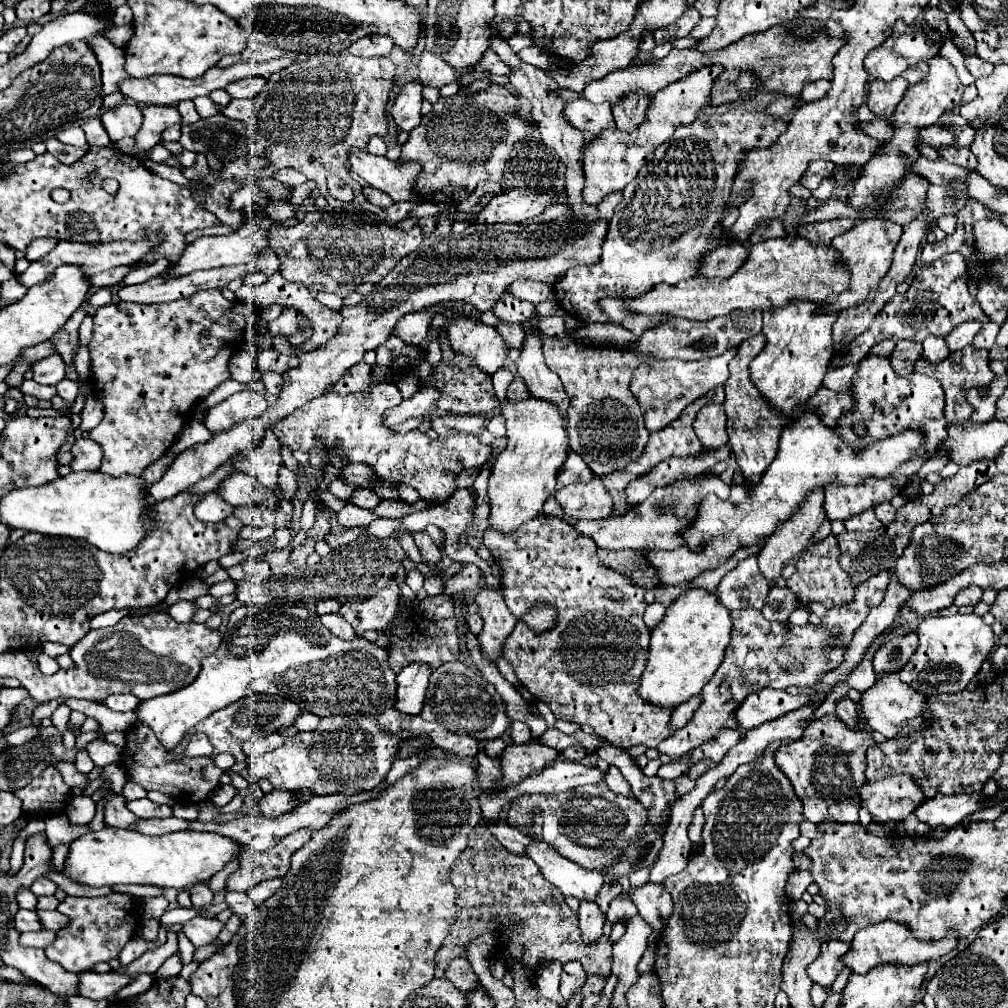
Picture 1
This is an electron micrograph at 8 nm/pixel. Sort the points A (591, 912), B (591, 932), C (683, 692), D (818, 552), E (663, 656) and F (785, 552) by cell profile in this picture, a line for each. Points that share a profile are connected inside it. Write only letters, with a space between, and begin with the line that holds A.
A B
C E
D
F

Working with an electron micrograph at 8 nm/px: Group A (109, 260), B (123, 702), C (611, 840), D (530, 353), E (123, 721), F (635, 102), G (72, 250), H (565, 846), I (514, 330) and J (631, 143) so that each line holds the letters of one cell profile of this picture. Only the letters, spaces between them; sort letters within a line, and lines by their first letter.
A G
B
C H
D
E
F
I
J

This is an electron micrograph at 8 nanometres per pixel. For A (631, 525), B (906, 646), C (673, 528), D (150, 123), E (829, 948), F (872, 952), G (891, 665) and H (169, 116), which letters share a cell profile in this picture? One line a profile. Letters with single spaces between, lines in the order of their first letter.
A C
B G
D H
E
F

